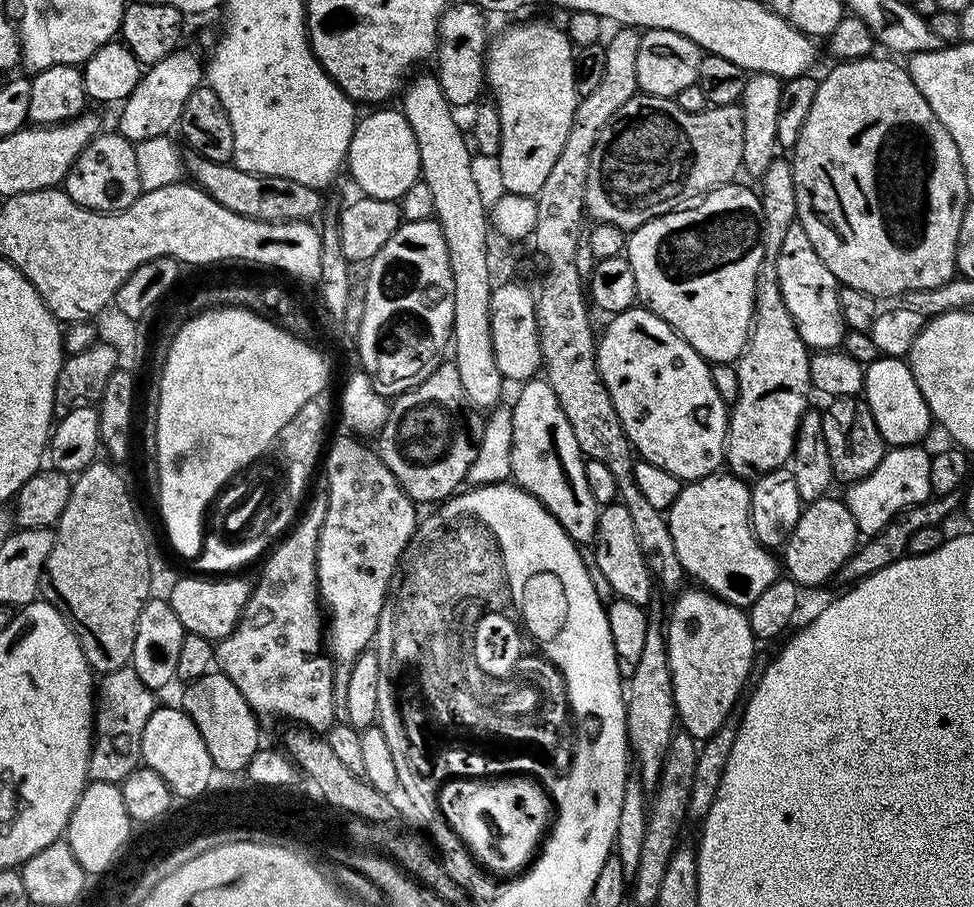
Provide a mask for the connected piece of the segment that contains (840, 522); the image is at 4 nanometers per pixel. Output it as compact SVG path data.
M829 494L821 500L811 501L801 511L798 526L790 534L790 538L782 545L782 568L787 579L792 580L801 589L816 588L828 579L835 577L842 565L858 547L858 533L854 514L845 506L843 499Z

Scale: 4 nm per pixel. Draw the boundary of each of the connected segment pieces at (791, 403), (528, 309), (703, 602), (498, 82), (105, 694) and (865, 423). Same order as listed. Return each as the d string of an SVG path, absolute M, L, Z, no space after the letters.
M777 158L770 162L770 166L759 177L758 195L762 214L762 246L764 257L762 266L758 266L756 279L756 310L752 318L752 331L748 333L748 346L739 360L735 361L738 374L738 398L731 401L728 417L728 442L724 450L724 458L731 475L741 478L755 478L773 472L776 468L785 467L793 459L796 450L796 435L800 429L800 419L804 412L809 411L808 392L813 391L810 378L810 349L804 345L790 312L786 310L786 302L782 302L782 290L778 286L778 250L782 250L782 241L790 226L797 223L796 195L794 194L794 178L792 166L787 159Z
M518 282L493 287L490 310L494 358L498 362L498 370L508 382L527 382L533 379L542 368L533 289Z
M699 586L690 588L675 597L676 605L671 605L666 620L668 660L679 723L683 731L703 742L722 727L737 707L736 699L752 672L758 641L750 630L745 609L727 604Z
M544 20L516 24L491 37L488 57L484 60L484 79L490 92L492 88L490 96L501 116L501 148L497 157L505 193L535 197L546 182L551 167L562 154L562 146L566 146L566 134L570 134L570 126L574 122L578 103L574 45L561 25L559 28Z
M131 666L105 672L99 677L94 692L94 735L88 759L89 781L120 784L135 768L141 767L142 730L150 722L150 714L158 707L157 693L138 678Z
M838 396L831 401L828 409L823 409L822 430L826 438L826 450L830 454L832 475L841 485L847 486L866 478L882 462L886 445L882 434L878 434L878 422L870 414L867 400L855 396Z

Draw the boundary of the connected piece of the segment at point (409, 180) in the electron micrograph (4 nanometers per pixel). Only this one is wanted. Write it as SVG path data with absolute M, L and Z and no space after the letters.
M388 106L372 110L369 116L359 117L348 147L346 172L365 196L399 201L410 186L421 179L418 142L403 111L391 112Z

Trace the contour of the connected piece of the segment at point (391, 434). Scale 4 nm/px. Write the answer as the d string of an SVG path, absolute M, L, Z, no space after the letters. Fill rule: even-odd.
M441 362L426 382L391 401L385 424L375 437L374 450L413 502L432 506L449 499L461 487L459 484L467 481L481 431L481 413L466 398L455 363Z

